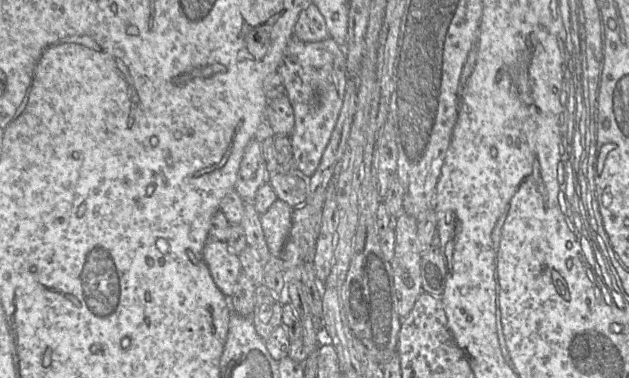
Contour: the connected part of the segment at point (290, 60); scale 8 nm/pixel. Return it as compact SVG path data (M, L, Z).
M292 37L276 71L283 79L286 96L294 112L294 129L289 138L299 171L310 177L319 166L336 126L348 82L345 50L334 39L304 42Z

